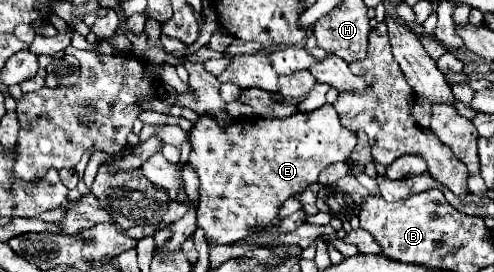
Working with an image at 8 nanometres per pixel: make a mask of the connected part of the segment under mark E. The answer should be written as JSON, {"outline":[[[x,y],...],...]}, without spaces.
{"outline":[[[326,104],[314,112],[302,114],[294,112],[288,118],[282,120],[234,120],[230,124],[218,124],[216,118],[204,118],[204,122],[196,122],[190,134],[192,152],[188,164],[194,168],[194,172],[200,178],[200,204],[198,204],[198,226],[204,228],[206,238],[212,246],[218,244],[230,244],[240,238],[246,238],[252,234],[258,226],[270,224],[278,216],[278,206],[302,192],[308,184],[316,182],[318,172],[332,164],[332,162],[344,162],[350,152],[356,146],[356,134],[346,130],[332,104]]]}

